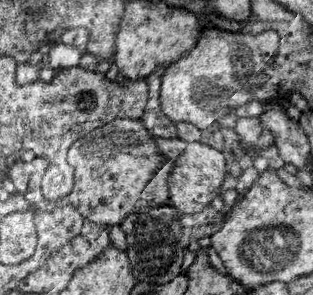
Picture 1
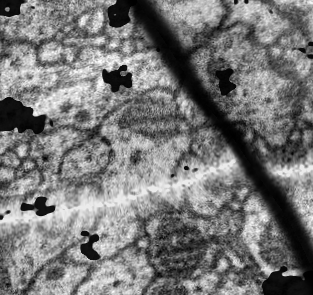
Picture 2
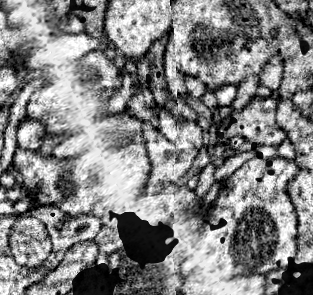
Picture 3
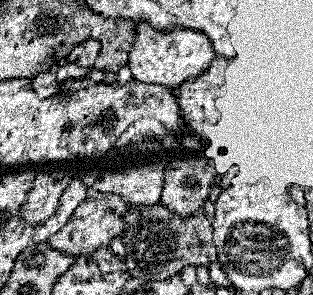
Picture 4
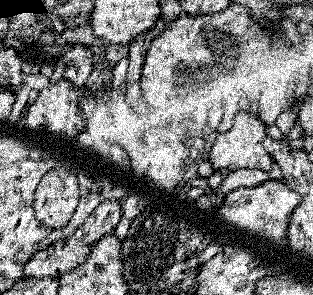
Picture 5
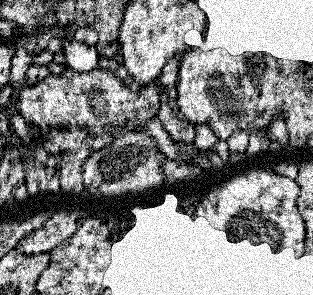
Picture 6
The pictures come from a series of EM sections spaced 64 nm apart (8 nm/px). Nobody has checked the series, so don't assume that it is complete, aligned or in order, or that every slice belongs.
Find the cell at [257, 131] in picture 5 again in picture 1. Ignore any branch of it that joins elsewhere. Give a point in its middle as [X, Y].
[292, 143]

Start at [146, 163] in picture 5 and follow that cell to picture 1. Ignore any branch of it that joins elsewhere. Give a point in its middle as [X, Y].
[203, 168]

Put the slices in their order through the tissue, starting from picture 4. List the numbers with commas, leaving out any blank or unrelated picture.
4, 2, 1, 6, 3, 5

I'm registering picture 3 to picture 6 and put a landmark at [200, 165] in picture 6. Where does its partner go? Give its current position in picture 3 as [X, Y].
[193, 124]

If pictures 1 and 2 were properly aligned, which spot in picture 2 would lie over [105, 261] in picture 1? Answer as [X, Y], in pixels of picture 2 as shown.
[117, 255]

